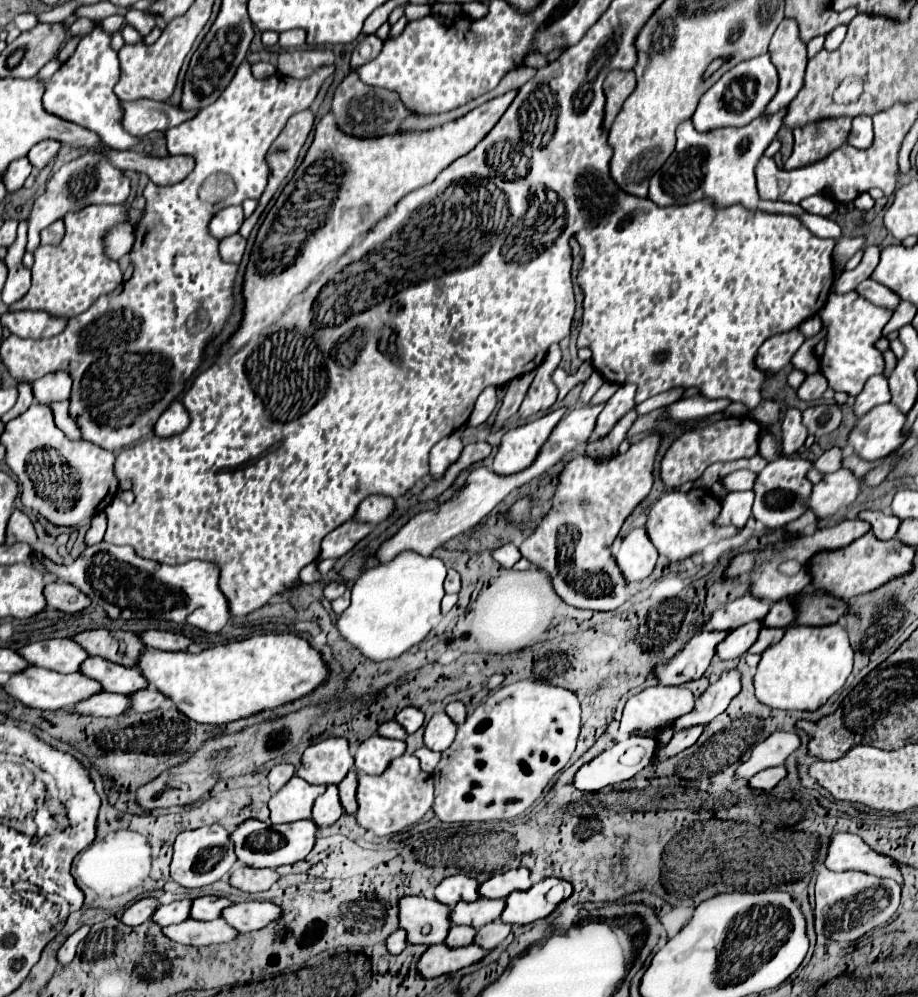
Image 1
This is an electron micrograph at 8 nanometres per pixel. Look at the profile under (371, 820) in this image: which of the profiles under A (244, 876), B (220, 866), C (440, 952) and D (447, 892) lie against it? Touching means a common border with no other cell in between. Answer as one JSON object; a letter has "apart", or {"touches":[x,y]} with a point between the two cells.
{"A":"apart","B":"apart","C":"apart","D":"apart"}

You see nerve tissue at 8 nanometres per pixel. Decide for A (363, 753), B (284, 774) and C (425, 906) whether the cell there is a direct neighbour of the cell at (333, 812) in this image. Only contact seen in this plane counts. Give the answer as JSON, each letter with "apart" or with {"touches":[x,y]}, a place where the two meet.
{"A":"apart","B":"apart","C":"apart"}

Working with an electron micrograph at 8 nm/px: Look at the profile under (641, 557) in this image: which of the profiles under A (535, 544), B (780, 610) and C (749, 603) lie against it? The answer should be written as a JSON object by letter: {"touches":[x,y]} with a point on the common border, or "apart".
{"A":{"touches":[621,570]},"B":"apart","C":"apart"}

